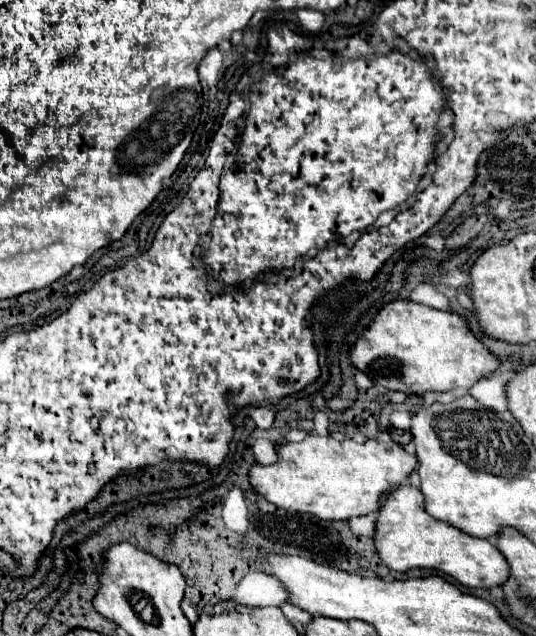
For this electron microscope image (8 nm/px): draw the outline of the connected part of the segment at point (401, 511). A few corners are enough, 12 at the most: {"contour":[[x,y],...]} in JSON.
{"contour":[[416,487],[388,493],[374,543],[392,571],[430,567],[500,587],[492,541],[430,517]]}

